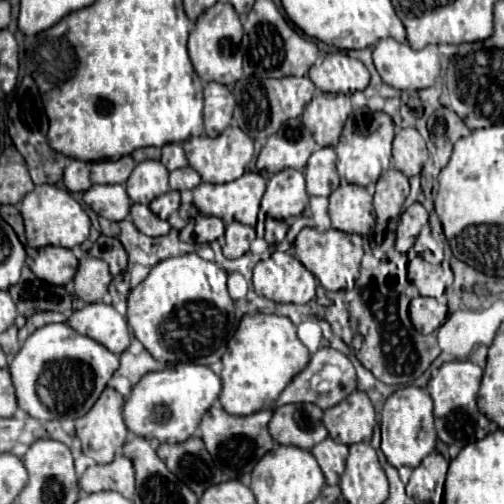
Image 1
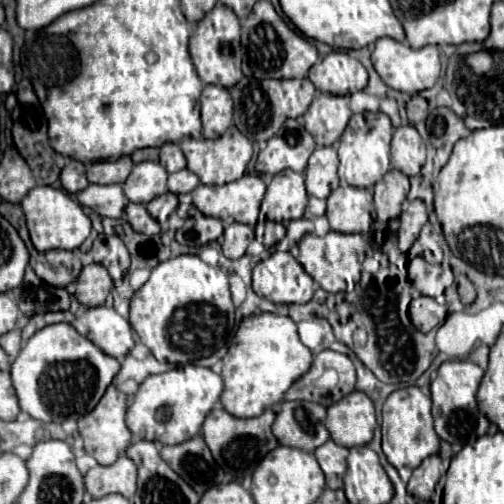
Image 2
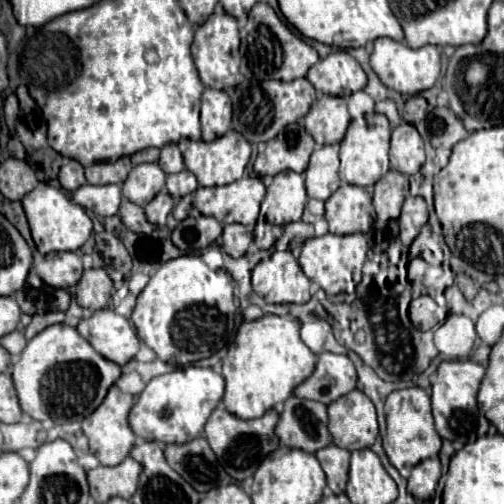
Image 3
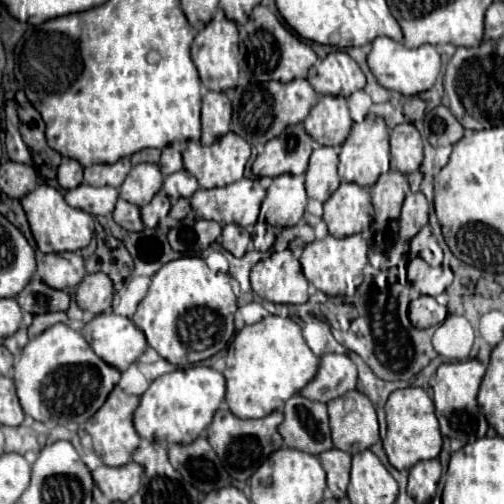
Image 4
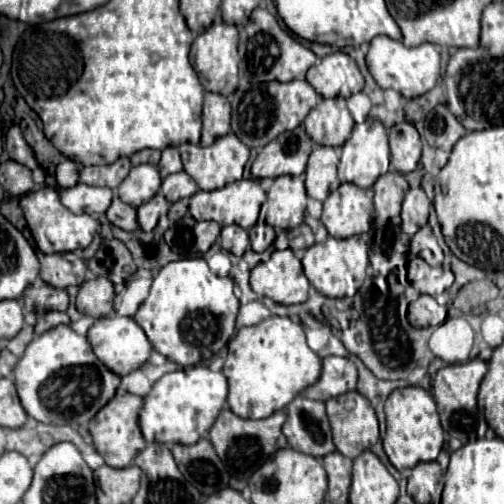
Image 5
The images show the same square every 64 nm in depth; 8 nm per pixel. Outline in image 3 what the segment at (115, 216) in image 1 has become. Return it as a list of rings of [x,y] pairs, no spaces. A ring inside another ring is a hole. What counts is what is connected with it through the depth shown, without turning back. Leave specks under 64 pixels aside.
[[[84,184],[76,192],[72,192],[72,202],[80,204],[84,210],[90,210],[98,216],[114,216],[118,214],[122,192],[120,186],[116,184],[108,184],[108,186]]]

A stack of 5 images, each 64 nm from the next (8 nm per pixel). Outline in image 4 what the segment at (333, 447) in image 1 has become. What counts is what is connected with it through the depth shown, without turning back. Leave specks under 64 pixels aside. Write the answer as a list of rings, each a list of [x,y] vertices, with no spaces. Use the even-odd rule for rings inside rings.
[[[332,448],[332,450],[320,454],[320,462],[322,462],[322,468],[328,474],[328,488],[330,488],[332,496],[336,500],[344,498],[348,482],[350,482],[350,462],[352,462],[352,456]]]

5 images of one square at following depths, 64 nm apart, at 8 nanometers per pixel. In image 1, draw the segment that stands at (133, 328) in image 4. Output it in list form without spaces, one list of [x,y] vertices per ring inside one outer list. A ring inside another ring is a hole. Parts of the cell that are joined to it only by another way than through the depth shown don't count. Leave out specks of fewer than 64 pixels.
[[[104,302],[86,304],[68,318],[68,324],[78,334],[102,344],[112,354],[122,354],[130,346],[130,330],[124,316]]]

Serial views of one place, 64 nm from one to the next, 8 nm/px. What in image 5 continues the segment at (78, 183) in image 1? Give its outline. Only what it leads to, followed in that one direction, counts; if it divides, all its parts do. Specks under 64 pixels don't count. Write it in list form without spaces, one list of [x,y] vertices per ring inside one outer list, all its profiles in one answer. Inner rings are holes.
[[[62,160],[58,166],[56,166],[56,182],[58,186],[62,188],[70,188],[78,182],[78,164],[74,160]]]

